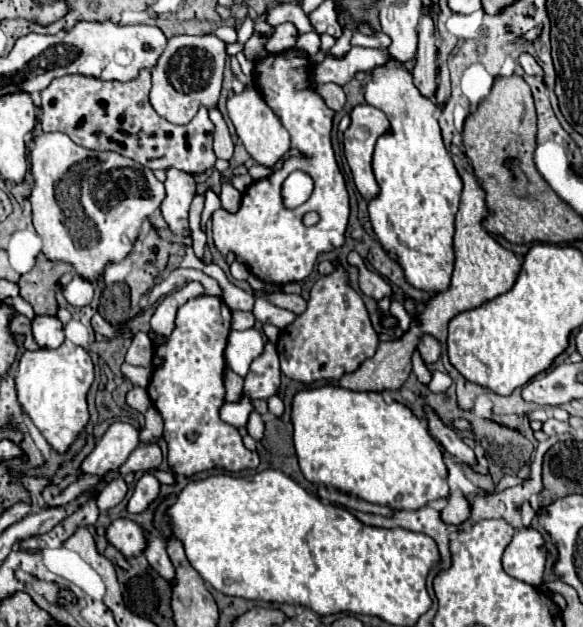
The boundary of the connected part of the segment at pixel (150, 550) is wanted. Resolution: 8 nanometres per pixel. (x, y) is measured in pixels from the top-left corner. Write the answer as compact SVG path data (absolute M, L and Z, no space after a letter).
M148 534L148 540L150 540L150 544L148 544L144 556L148 558L150 566L172 586L172 584L176 582L176 570L174 570L170 558L168 558L168 554L166 554L166 544L164 544L164 540L158 538L158 536L154 536L154 534Z

